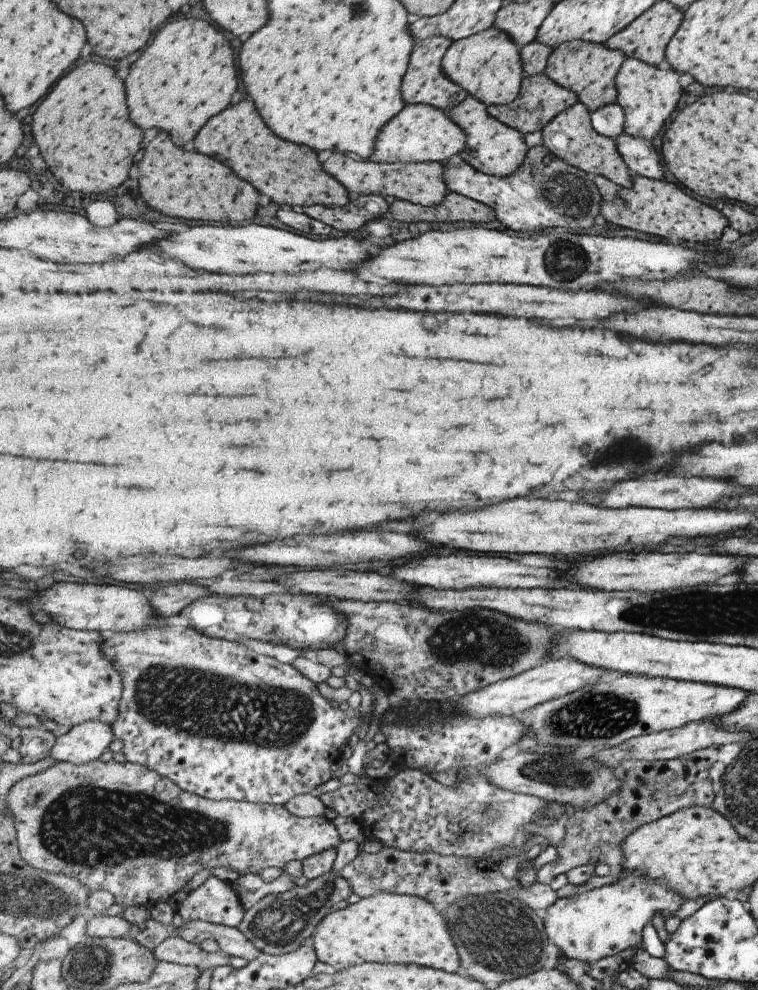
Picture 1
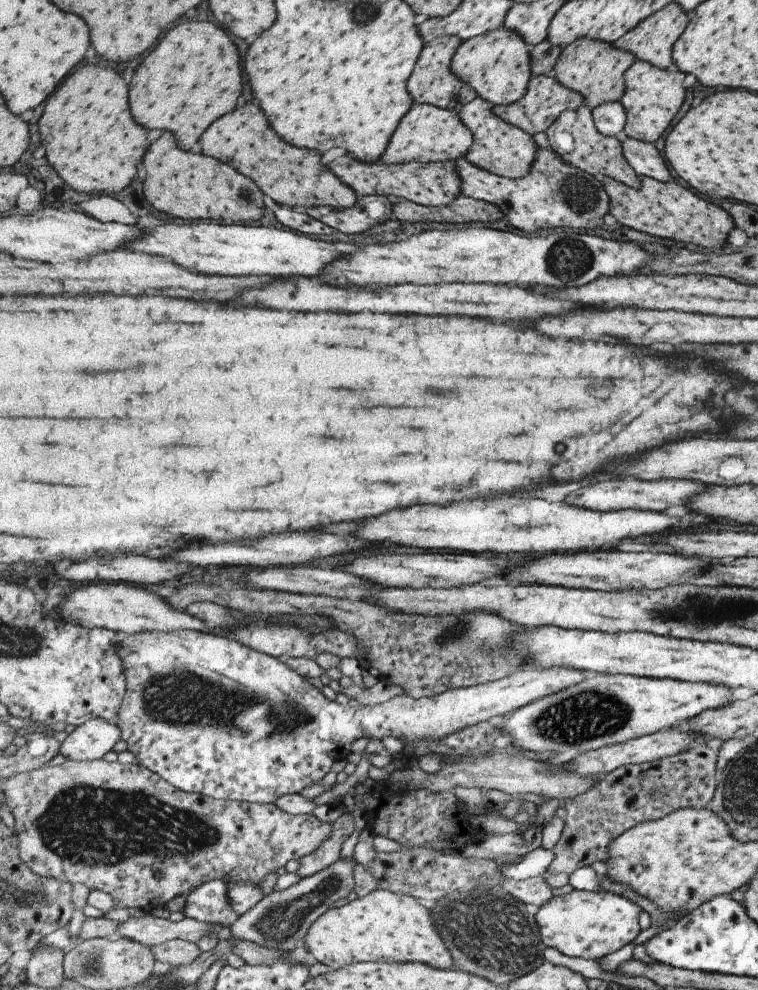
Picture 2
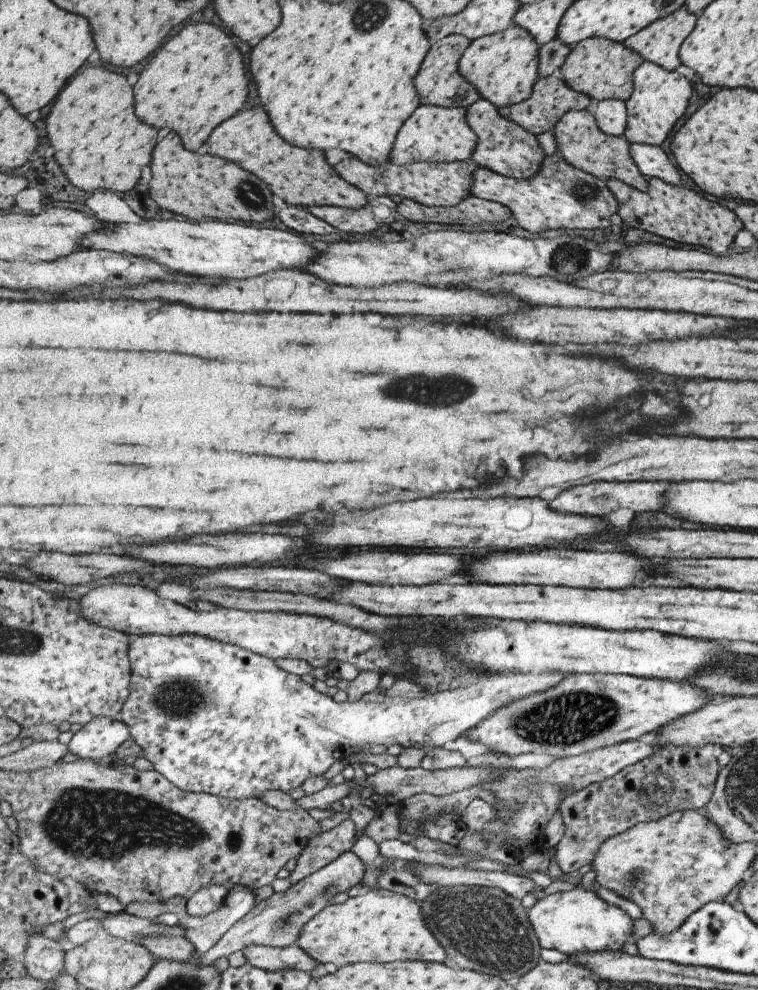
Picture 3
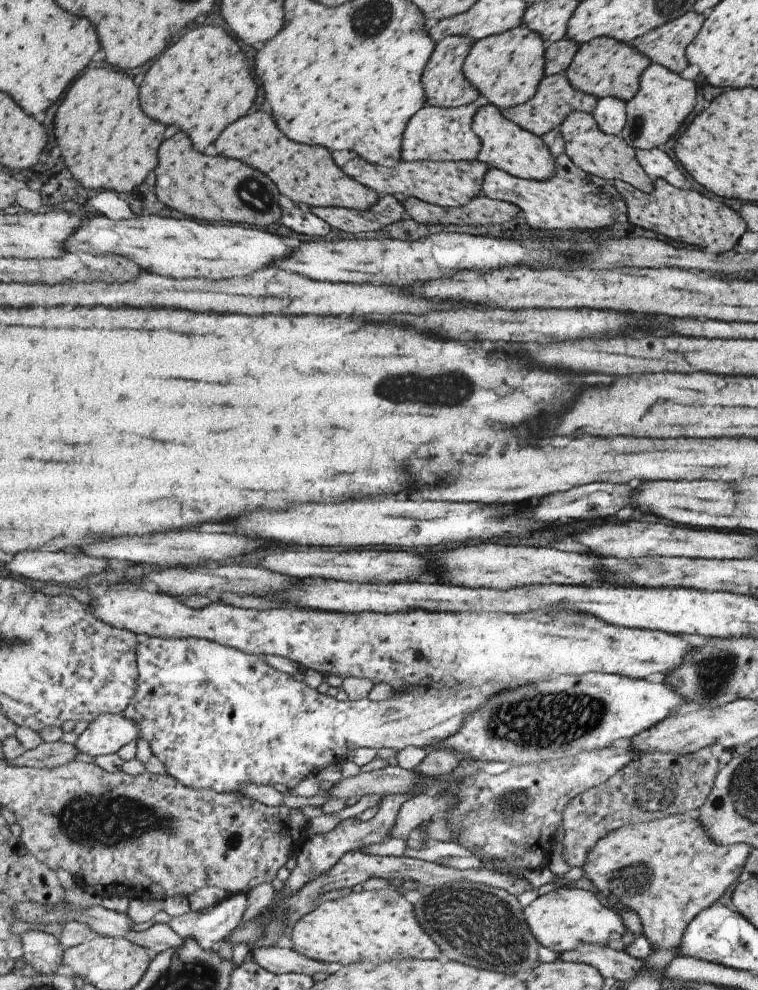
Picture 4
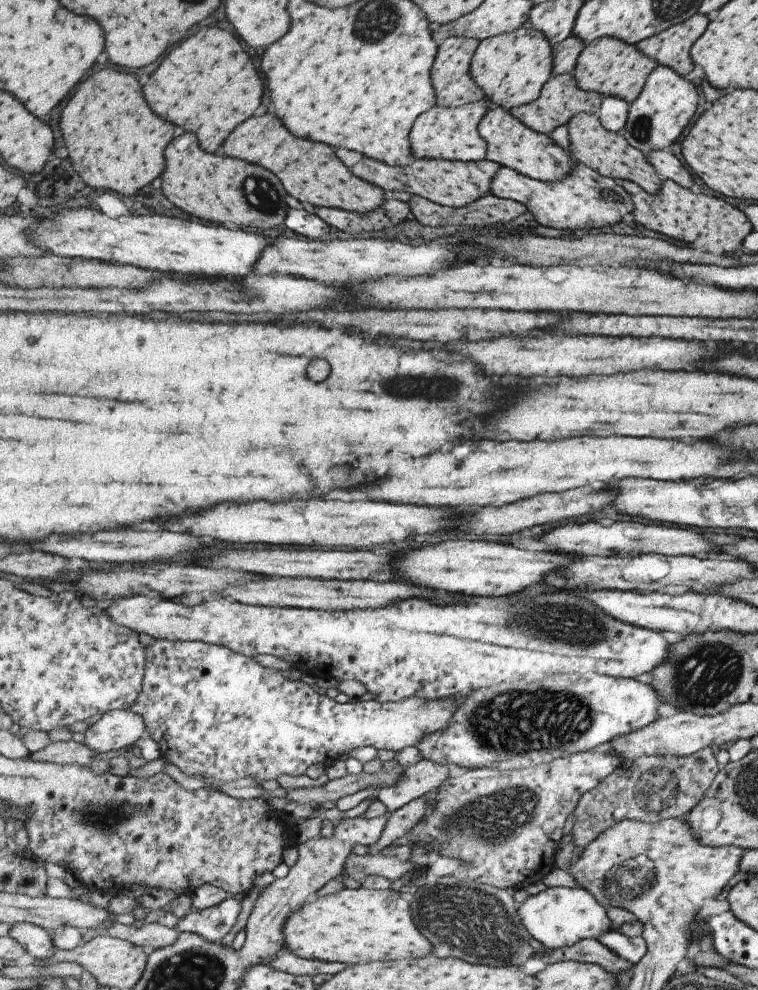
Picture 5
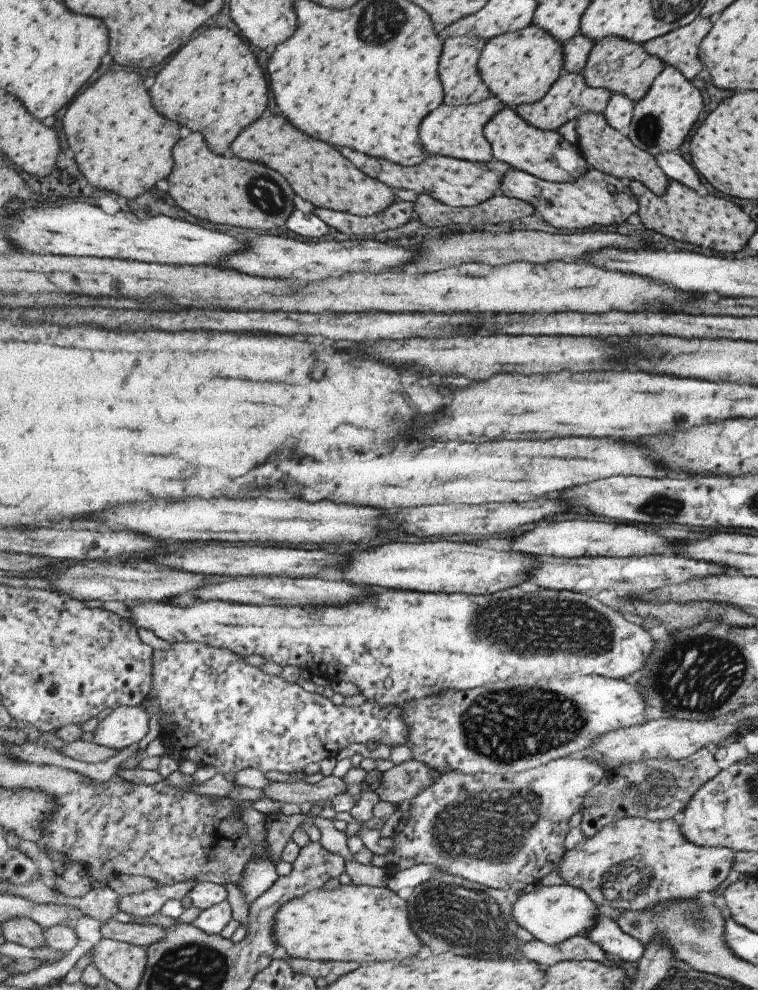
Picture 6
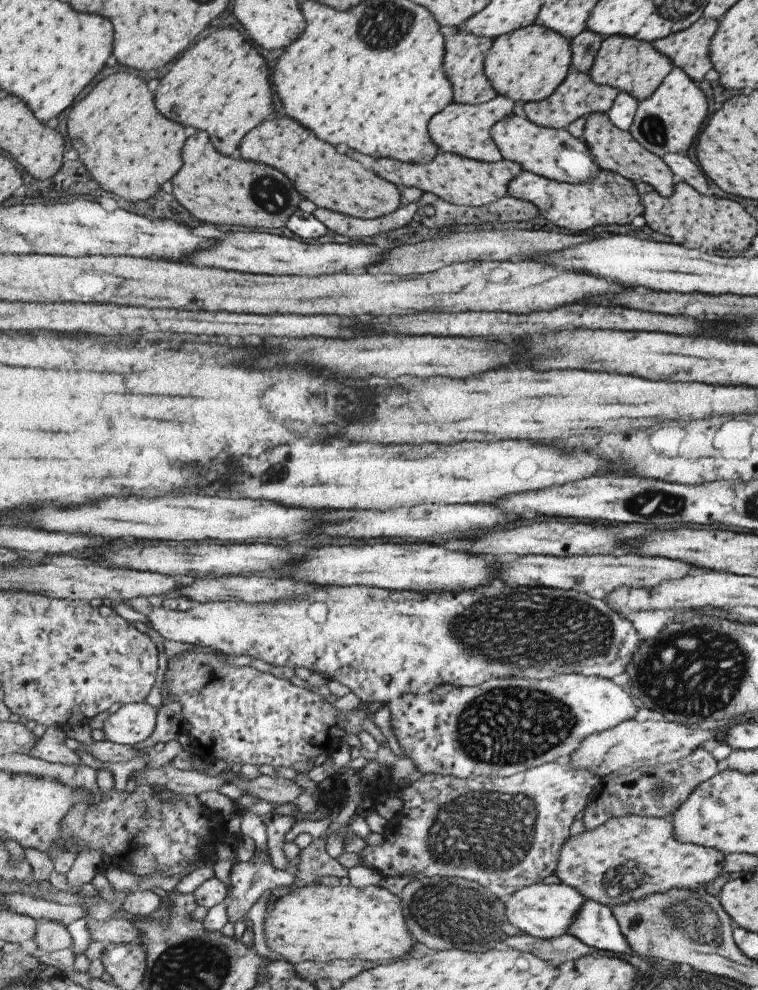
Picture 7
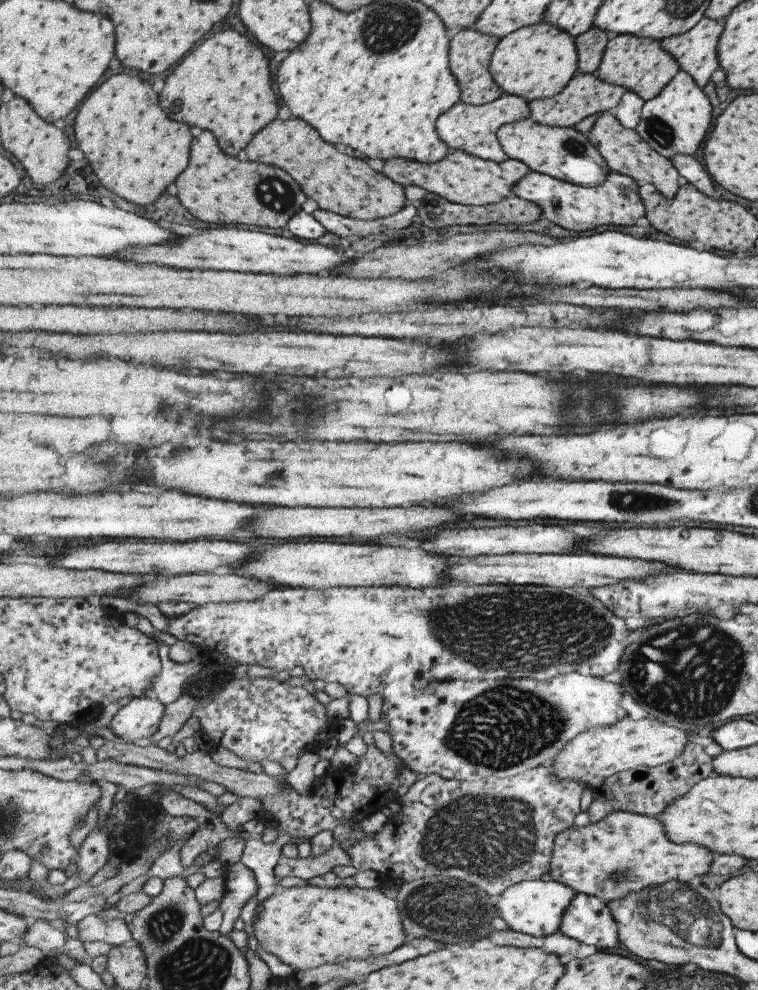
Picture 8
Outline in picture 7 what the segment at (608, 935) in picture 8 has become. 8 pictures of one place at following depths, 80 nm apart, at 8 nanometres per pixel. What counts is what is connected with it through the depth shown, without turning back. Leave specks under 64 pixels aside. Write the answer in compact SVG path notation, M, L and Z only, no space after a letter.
M587 898L569 933L580 938L588 947L603 952L607 950L621 954L630 950L617 921L610 913L610 908Z

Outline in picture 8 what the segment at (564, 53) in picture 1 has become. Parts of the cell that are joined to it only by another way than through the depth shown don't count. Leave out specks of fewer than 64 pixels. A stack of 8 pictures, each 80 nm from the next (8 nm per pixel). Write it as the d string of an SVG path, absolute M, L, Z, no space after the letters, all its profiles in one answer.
M613 34L604 48L597 78L603 82L624 86L627 91L635 91L644 101L652 99L680 71L678 62L662 49L660 41L637 35Z

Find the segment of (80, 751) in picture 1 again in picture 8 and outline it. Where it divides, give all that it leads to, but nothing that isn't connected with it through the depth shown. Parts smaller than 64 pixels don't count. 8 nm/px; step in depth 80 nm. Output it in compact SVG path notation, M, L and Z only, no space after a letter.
M135 697L115 714L109 726L124 740L151 738L162 725L165 705L157 697Z

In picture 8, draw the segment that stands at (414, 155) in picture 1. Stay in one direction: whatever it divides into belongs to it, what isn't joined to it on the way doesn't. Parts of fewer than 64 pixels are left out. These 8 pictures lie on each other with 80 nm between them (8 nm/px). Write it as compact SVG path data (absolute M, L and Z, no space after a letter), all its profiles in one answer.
M505 94L486 105L470 105L462 100L453 109L438 118L439 134L451 150L464 150L476 157L490 161L505 162L510 156L506 153L498 137L498 130L507 123L515 123L532 116L530 104L519 95Z

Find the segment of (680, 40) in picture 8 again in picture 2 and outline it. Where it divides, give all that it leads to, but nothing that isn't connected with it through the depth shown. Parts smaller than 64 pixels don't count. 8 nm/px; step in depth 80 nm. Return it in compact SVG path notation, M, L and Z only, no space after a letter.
M669 3L649 15L643 22L639 22L639 25L635 25L635 28L631 29L629 33L619 37L617 41L613 41L611 44L618 49L629 51L635 56L636 60L645 61L657 68L665 69L674 63L671 58L672 46L684 31L689 19L689 14L677 3Z

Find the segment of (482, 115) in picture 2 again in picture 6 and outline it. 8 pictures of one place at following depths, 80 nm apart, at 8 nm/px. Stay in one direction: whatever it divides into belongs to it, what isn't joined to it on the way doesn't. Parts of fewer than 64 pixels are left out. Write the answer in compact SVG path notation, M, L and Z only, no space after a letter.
M504 108L489 122L484 131L494 146L494 158L511 163L515 169L527 171L546 181L568 183L578 181L588 172L588 164L577 143L571 143L557 131L543 130L528 123L518 111Z

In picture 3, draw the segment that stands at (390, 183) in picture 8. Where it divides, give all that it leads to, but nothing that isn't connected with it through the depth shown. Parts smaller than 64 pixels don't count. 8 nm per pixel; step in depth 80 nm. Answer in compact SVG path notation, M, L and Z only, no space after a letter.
M263 108L243 110L235 118L221 124L209 140L209 152L233 162L239 162L245 170L253 172L269 182L271 190L295 206L336 206L360 209L370 201L368 194L358 186L347 182L335 166L331 166L321 150L305 150L291 146L283 140L271 124L269 114Z

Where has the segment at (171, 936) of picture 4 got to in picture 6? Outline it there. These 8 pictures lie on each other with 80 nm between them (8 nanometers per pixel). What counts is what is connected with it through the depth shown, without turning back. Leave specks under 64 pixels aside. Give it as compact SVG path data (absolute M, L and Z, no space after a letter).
M114 917L102 924L100 932L102 938L127 941L146 948L149 948L154 942L162 941L162 938L166 937L166 930L161 926L119 922Z

